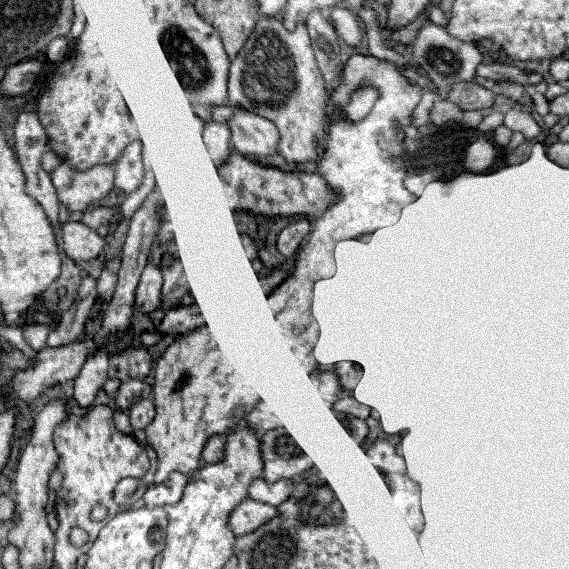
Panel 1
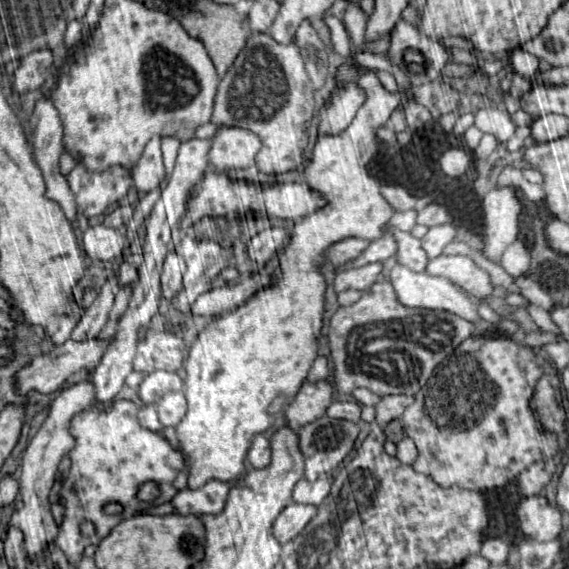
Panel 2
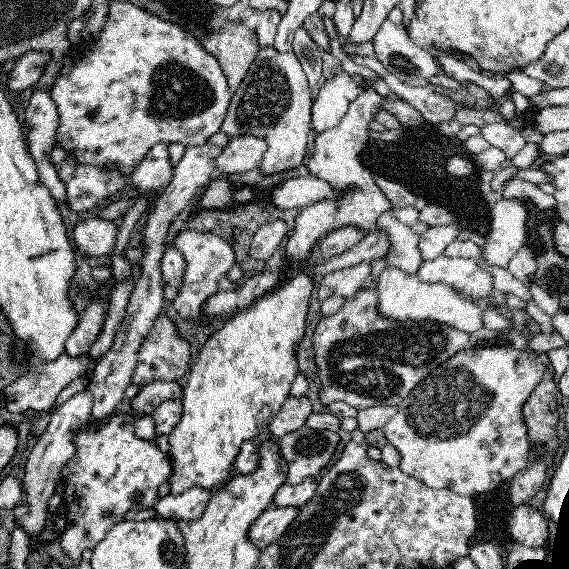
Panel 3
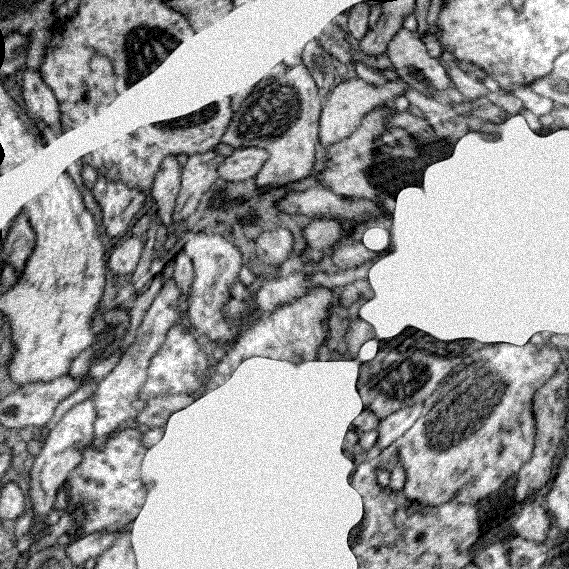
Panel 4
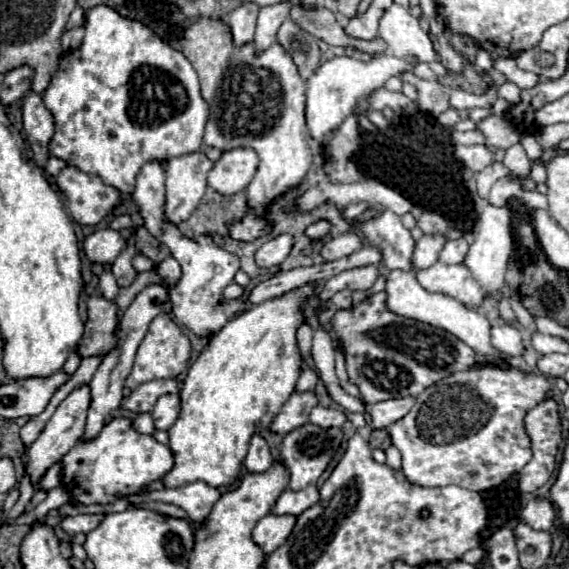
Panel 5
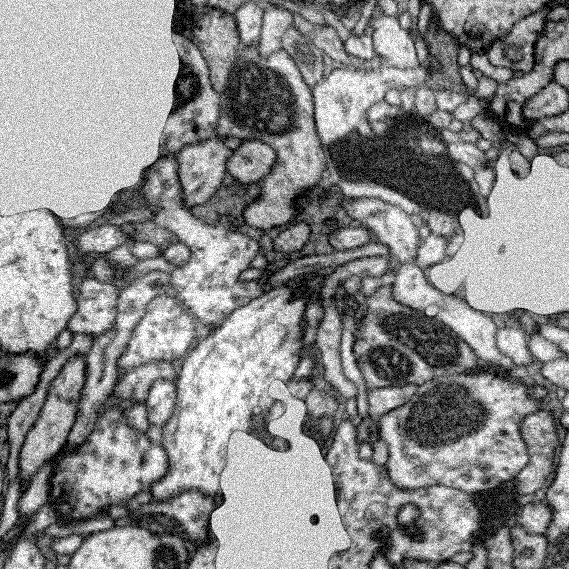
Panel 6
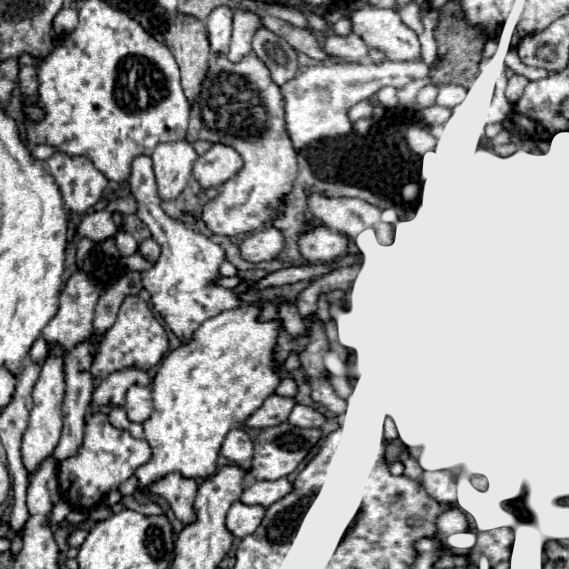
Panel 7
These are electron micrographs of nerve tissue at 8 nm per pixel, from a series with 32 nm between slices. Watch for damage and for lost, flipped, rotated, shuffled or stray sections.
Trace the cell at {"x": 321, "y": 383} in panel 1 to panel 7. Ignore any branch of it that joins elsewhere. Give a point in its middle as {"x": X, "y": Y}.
{"x": 276, "y": 409}

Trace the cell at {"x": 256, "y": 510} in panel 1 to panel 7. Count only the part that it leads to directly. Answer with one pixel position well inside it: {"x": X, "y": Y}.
{"x": 241, "y": 520}

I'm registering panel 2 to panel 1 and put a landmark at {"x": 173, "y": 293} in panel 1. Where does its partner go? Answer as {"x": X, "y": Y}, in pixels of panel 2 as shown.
{"x": 197, "y": 278}

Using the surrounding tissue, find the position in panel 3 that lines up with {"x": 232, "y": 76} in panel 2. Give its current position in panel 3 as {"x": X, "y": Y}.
{"x": 243, "y": 87}

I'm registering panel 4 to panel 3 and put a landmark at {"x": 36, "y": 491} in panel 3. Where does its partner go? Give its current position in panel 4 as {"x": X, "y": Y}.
{"x": 38, "y": 502}

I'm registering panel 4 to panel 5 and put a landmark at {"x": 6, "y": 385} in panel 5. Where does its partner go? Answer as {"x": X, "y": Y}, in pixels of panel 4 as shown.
{"x": 8, "y": 393}

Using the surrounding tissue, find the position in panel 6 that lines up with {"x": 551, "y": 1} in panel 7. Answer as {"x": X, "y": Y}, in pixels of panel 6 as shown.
{"x": 513, "y": 2}

